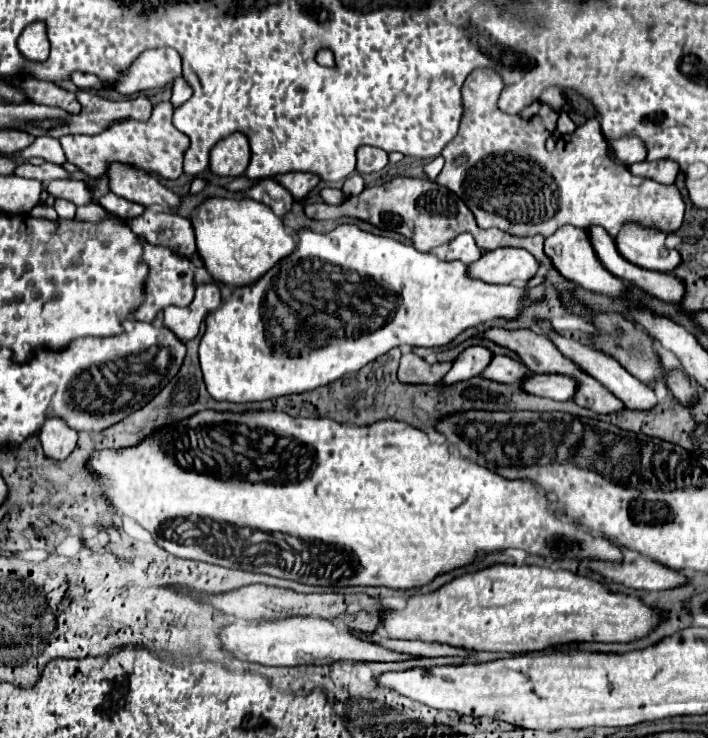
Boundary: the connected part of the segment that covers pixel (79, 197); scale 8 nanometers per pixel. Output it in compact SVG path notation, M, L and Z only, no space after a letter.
M62 178L62 180L52 180L46 190L56 196L56 198L66 198L72 200L76 206L84 206L90 202L96 202L94 192L90 190L90 186L84 180L76 180L76 178Z

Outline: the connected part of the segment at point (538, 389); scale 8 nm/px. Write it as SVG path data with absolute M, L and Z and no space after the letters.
M530 374L522 388L536 396L552 398L552 400L572 400L578 390L578 380L562 374Z

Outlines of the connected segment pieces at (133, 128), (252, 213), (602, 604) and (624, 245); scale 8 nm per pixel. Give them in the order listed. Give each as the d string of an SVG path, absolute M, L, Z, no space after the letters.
M160 102L154 108L150 120L146 122L120 122L96 136L84 136L84 134L62 136L60 144L64 148L68 162L72 162L82 172L86 172L90 178L104 176L108 162L128 162L128 164L134 164L136 168L142 168L172 180L184 172L182 170L184 152L190 146L190 138L184 132L178 132L174 128L172 112L174 108L170 102Z
M206 198L198 204L190 222L206 270L214 280L234 288L258 280L268 268L272 268L272 264L276 264L276 260L288 256L296 246L294 236L286 232L282 220L266 204L252 198Z
M492 564L488 568L466 572L456 576L452 582L442 588L416 594L406 598L406 608L394 610L386 608L380 612L380 628L388 638L404 640L422 640L422 642L440 642L466 650L490 650L490 652L532 652L544 650L552 644L562 642L632 642L646 636L658 622L658 610L644 604L634 596L618 596L610 592L596 580L578 576L566 570L550 570L538 566L516 566L516 564Z
M622 228L616 236L616 246L620 254L642 268L672 272L682 264L678 250L668 250L664 244L664 234L648 228Z

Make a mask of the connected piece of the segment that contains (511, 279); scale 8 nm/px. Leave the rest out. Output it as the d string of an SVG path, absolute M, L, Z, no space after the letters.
M496 248L484 252L468 266L468 276L490 284L524 284L538 270L538 262L522 248Z

